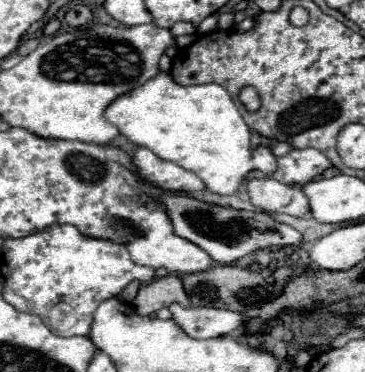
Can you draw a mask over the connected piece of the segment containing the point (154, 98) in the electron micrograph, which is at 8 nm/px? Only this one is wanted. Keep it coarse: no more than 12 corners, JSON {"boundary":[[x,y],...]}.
{"boundary":[[166,71],[104,117],[132,143],[234,195],[278,157],[252,149],[222,85]]}

